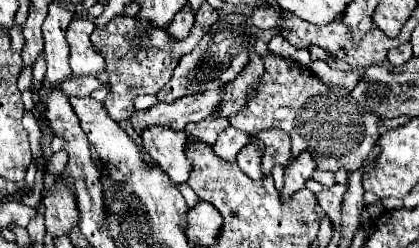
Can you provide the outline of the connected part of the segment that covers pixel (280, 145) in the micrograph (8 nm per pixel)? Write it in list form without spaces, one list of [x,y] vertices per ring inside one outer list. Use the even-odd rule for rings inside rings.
[[[265,130],[265,132],[259,132],[255,134],[257,140],[261,140],[265,144],[265,150],[263,150],[263,172],[267,176],[271,176],[271,168],[273,166],[281,166],[285,168],[291,160],[291,138],[287,132],[281,132],[281,130]]]

